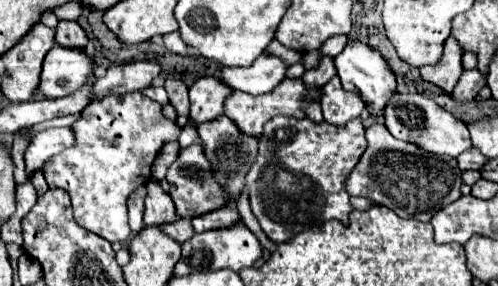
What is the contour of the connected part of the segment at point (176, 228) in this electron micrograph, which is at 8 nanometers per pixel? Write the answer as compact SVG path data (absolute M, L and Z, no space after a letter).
M179 218L179 220L171 222L171 224L163 224L161 230L163 230L167 236L171 236L173 240L177 240L179 244L183 244L185 240L189 240L189 238L195 234L191 222L185 220L185 218Z

